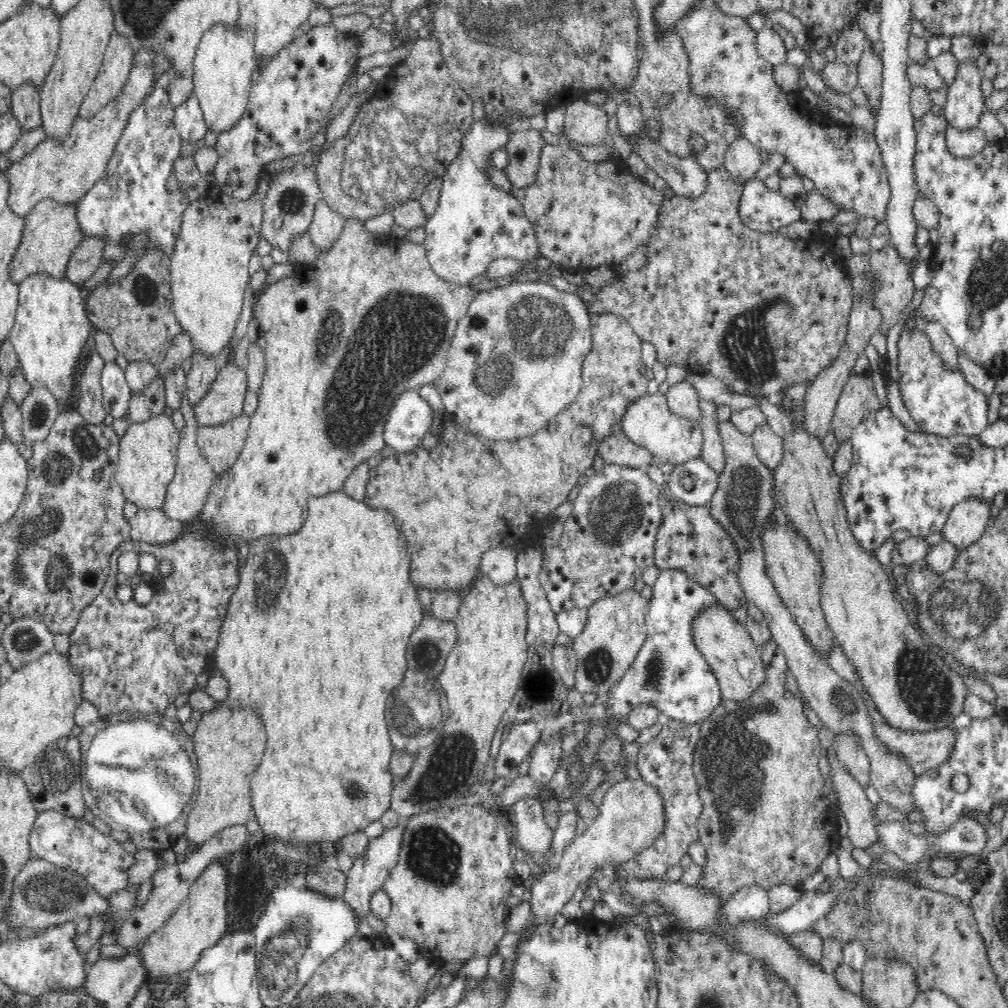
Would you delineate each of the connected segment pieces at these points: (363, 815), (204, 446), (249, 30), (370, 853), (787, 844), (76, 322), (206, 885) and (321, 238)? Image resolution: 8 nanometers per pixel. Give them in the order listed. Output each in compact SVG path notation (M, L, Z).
M340 489L313 495L307 500L306 524L296 534L264 535L248 545L248 556L242 568L227 611L219 630L216 648L213 650L214 664L229 684L229 693L224 703L230 707L252 707L260 710L268 732L268 744L258 770L251 776L252 806L264 836L304 845L330 841L337 844L350 833L364 831L374 820L379 820L391 808L393 780L389 762L394 752L385 719L387 696L401 684L408 669L406 649L413 630L422 622L424 610L420 605L416 586L410 580L411 554L398 519L387 507L373 507L366 499L355 499Z
M242 413L223 425L200 427L197 441L200 453L213 467L216 476L226 473L240 457L241 450L248 439L250 418Z
M213 23L211 27L203 32L198 43L193 62L193 92L198 97L206 128L213 130L219 135L221 131L228 130L234 123L238 122L241 114L245 111L247 100L251 91L252 74L257 68L255 57L255 29L254 27L240 27L236 23Z
M398 822L394 828L384 828L382 834L374 839L368 839L363 855L353 859L352 867L348 870L347 886L344 893L344 901L354 908L354 911L361 919L368 916L370 909L370 896L376 890L383 889L385 879L389 872L396 866L399 859L400 848L402 848L402 834L404 834L404 822Z
M773 638L761 648L760 656L767 670L767 681L747 701L722 700L714 712L699 724L700 736L693 754L693 771L702 804L697 829L707 855L702 876L692 886L716 893L721 902L728 901L743 887L757 885L768 890L782 884L800 886L818 871L816 862L824 862L832 844L832 840L826 840L830 832L830 785L818 769L822 754L819 730L805 717L802 699L791 698L792 694L784 687L787 660Z
M46 271L28 275L19 282L15 321L9 333L22 373L31 387L44 386L63 405L73 394L74 380L82 366L82 352L94 328L84 312L80 285L66 276L56 278Z
M209 864L202 876L189 887L184 902L161 924L138 951L147 976L168 980L172 974L190 971L204 950L216 946L222 934L227 933L226 898L230 872L224 864Z
M323 199L316 202L312 222L309 226L309 235L316 249L324 250L331 247L340 236L345 218L338 214Z

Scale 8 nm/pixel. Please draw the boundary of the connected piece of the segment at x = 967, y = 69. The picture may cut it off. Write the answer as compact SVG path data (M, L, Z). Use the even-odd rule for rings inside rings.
M966 60L958 64L956 78L947 88L947 102L942 108L947 125L956 129L973 129L978 126L984 112L982 95L982 72L977 67L977 60Z

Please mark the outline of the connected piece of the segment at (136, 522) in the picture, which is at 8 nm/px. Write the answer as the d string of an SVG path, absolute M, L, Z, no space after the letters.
M156 507L138 509L128 521L131 527L129 537L134 542L172 543L186 526L186 522L172 520L163 509Z

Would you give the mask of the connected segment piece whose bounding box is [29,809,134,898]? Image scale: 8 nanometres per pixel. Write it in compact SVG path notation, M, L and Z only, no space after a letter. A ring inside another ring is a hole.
M52 809L43 810L37 814L29 834L29 852L32 858L44 859L56 866L80 874L85 882L104 898L127 889L130 882L130 871L134 865L134 854L126 852L120 842L110 838L108 834L102 834L100 830L97 830L94 825L88 824L86 820L80 820L73 815L65 815L63 811Z

